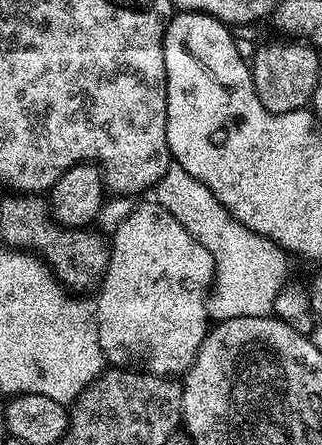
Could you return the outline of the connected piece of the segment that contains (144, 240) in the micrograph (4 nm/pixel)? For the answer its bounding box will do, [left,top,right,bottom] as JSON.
[96,200,214,376]

